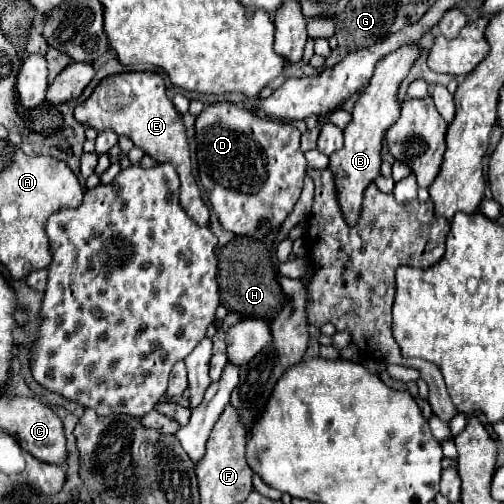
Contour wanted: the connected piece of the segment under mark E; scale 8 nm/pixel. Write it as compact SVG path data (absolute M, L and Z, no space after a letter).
M133 71L133 73L119 73L119 75L105 77L93 89L91 97L85 103L75 107L75 119L97 131L111 129L117 135L125 135L135 143L135 147L143 149L145 155L149 155L157 163L171 163L181 179L179 205L199 225L209 223L209 209L203 203L201 191L191 175L191 159L189 159L185 127L183 127L183 121L181 121L179 113L175 111L173 103L165 95L165 83L159 73Z

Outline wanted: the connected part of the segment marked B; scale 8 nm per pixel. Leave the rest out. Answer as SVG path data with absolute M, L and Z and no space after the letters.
M405 43L397 51L385 55L383 59L377 61L375 73L365 87L363 95L355 103L353 109L353 119L345 127L345 145L341 151L335 151L329 159L329 169L335 175L337 183L337 193L341 199L341 209L345 211L345 219L349 223L357 221L359 209L361 209L361 199L363 199L363 189L381 175L381 143L385 131L399 119L401 115L401 103L397 99L397 91L405 75L411 71L411 65L419 59L421 47L419 43Z

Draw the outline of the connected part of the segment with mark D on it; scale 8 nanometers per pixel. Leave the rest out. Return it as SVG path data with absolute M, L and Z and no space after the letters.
M229 101L207 105L197 115L195 139L197 139L199 181L223 229L235 235L255 235L259 221L263 219L269 221L273 229L281 227L281 223L291 213L303 189L307 161L299 149L299 137L301 133L295 125L285 123L285 121L273 121L267 117L257 117L245 107L239 107Z

